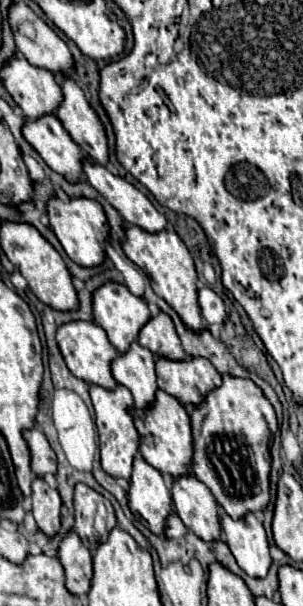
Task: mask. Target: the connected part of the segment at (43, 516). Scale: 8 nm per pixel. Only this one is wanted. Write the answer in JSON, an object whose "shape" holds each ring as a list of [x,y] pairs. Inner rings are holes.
{"shape":[[[34,478],[32,482],[32,514],[40,532],[48,538],[54,538],[60,530],[60,508],[62,500],[54,488],[48,486],[46,480]]]}

